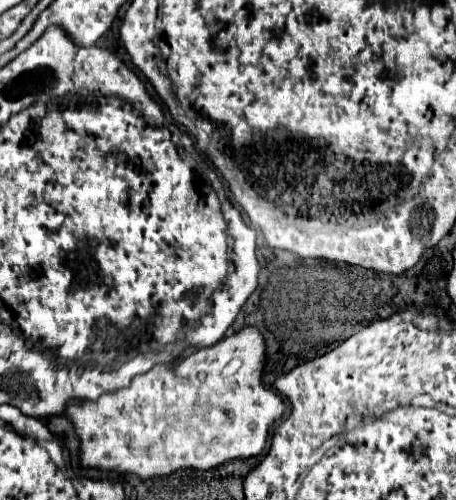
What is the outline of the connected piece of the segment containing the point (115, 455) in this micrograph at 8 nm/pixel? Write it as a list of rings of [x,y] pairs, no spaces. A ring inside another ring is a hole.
[[[243,328],[239,334],[231,336],[231,342],[229,338],[213,344],[211,348],[199,348],[195,352],[191,352],[189,356],[179,356],[175,360],[175,364],[171,366],[165,366],[165,364],[157,364],[153,366],[149,372],[145,374],[139,374],[133,378],[131,386],[129,388],[119,388],[115,392],[107,392],[103,394],[99,400],[95,402],[71,402],[71,406],[67,406],[67,414],[65,418],[73,424],[75,428],[75,434],[79,438],[79,466],[89,470],[89,468],[95,468],[95,470],[103,470],[103,472],[117,472],[117,474],[135,474],[141,482],[147,482],[155,476],[171,476],[175,472],[181,472],[181,470],[193,470],[193,472],[211,472],[231,460],[247,460],[247,458],[253,458],[253,456],[259,456],[265,446],[267,446],[267,438],[269,438],[269,428],[283,416],[285,412],[285,402],[283,398],[273,390],[269,388],[265,382],[263,382],[263,368],[265,368],[265,362],[267,362],[267,352],[265,352],[265,340],[263,340],[263,334],[257,330],[257,328]]]

